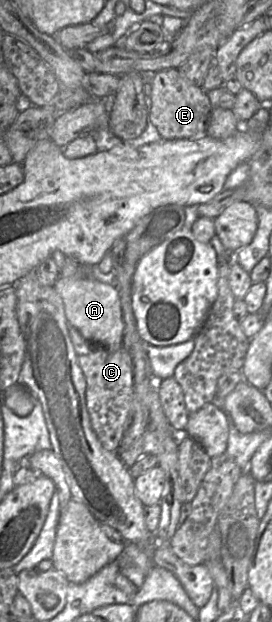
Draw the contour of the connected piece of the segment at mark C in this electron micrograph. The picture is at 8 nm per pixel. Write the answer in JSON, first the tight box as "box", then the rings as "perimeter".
{"box":[69,326,133,452],"perimeter":[[[70,326],[69,336],[76,353],[77,362],[86,381],[86,407],[90,422],[102,447],[111,452],[118,450],[133,401],[133,362],[125,348],[109,351],[105,347],[86,340]]]}

